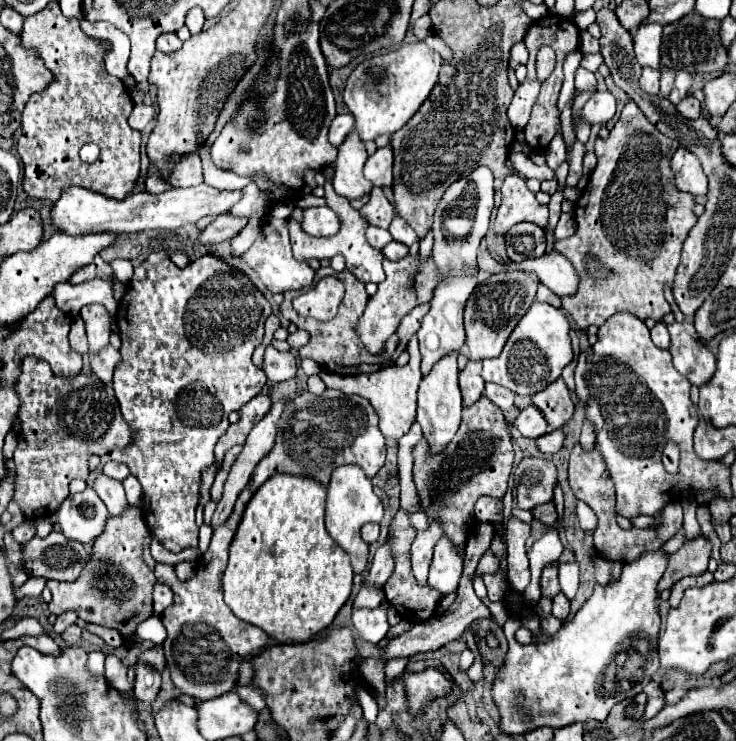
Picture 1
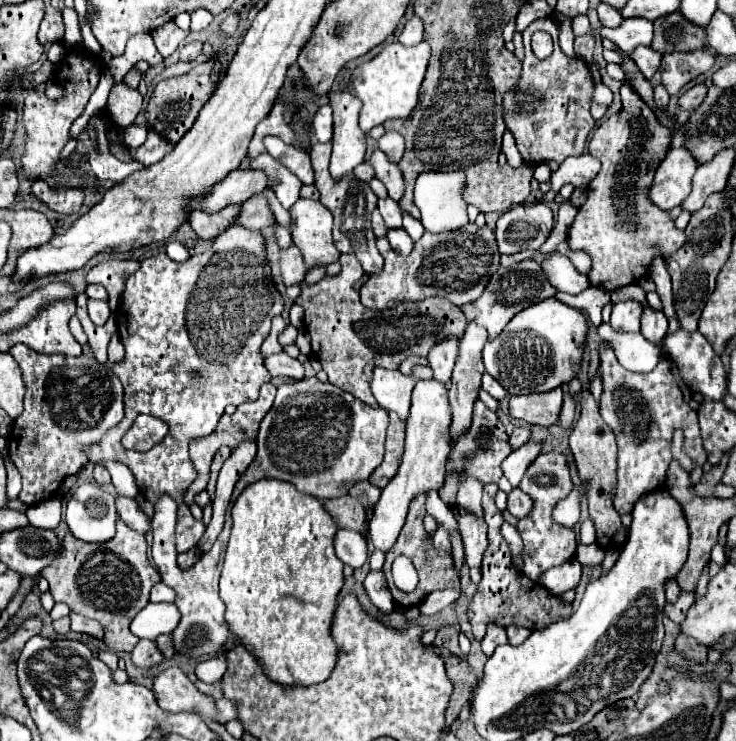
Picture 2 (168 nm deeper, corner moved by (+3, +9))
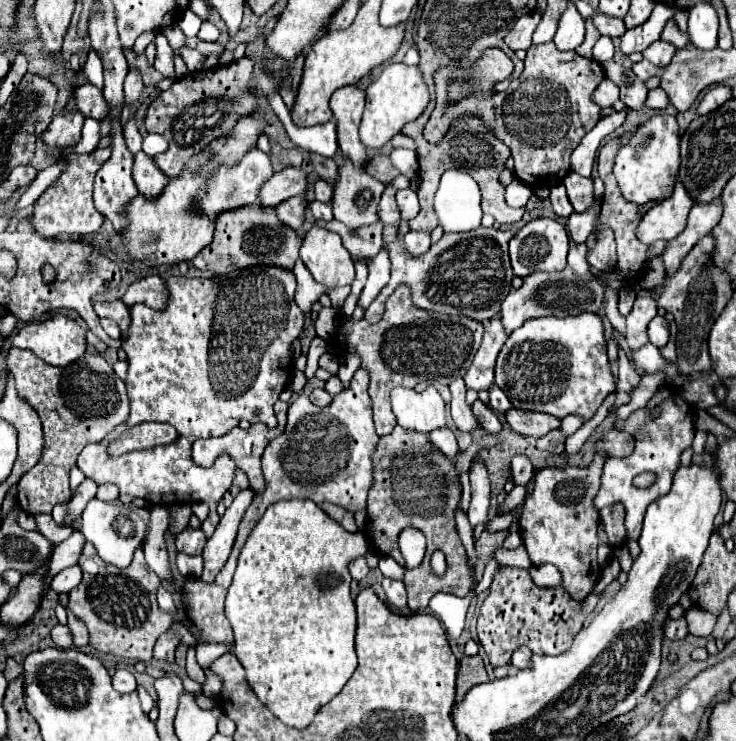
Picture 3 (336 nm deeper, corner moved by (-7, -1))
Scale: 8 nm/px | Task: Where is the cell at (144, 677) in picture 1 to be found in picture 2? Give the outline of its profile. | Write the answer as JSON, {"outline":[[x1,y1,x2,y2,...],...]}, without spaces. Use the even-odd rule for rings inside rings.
{"outline":[[141,639,139,645,131,651,131,661,141,669,151,669,151,667,157,667,163,661,163,655,153,641]]}

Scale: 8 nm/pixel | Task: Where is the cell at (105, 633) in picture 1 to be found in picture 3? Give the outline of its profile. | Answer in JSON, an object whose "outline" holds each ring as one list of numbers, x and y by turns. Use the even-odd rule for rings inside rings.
{"outline":[[67,609,67,627,71,627,71,635,73,635,73,645,77,648,88,645,89,632,85,623,81,619,75,619,75,615]]}

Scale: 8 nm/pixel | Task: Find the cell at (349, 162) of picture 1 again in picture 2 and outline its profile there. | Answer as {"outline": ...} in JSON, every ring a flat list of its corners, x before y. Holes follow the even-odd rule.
{"outline":[[349,91,331,93,329,99,333,107,333,155,329,171,333,179,341,179,365,161,365,133,357,121,361,101]]}

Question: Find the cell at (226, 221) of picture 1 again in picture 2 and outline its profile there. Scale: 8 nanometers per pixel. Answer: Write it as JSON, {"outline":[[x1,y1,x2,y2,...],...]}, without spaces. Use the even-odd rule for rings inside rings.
{"outline":[[253,195,245,203,241,203,241,211,235,217,235,225,253,229,253,231,261,231,273,223,275,223,275,217,267,207,265,197,257,197,257,195]]}

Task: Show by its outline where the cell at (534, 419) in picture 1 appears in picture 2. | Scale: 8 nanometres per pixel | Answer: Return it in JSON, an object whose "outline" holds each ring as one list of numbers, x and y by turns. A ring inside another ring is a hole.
{"outline":[[521,423,521,425,517,425,517,427,513,429,513,435,509,437,509,443,511,443,513,449,517,449,517,447,521,447,525,441,529,441,529,437,531,437,531,425]]}

